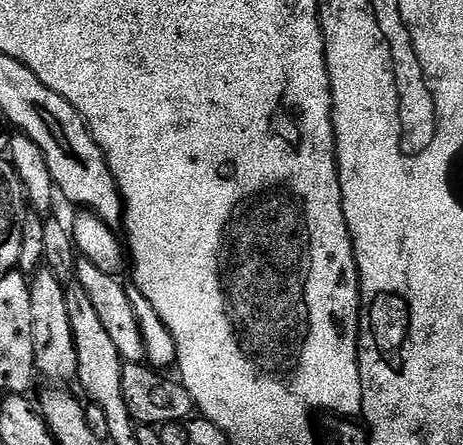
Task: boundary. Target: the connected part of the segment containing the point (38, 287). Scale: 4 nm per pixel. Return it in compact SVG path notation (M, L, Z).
M46 265L30 276L29 302L33 305L33 353L35 369L40 376L51 381L75 379L77 373L77 349L73 341L73 325L69 325L69 305L67 287L57 277L53 277Z

